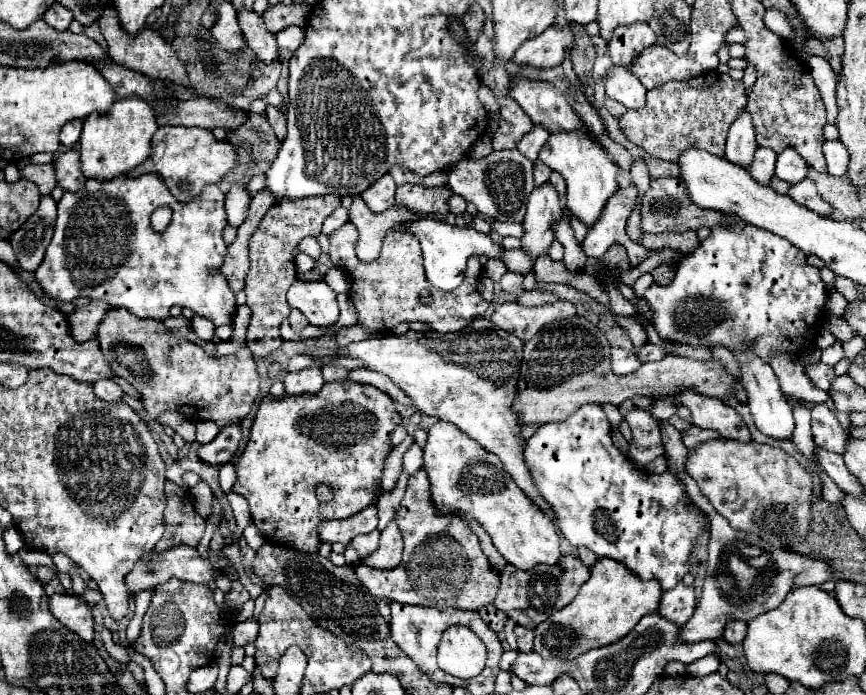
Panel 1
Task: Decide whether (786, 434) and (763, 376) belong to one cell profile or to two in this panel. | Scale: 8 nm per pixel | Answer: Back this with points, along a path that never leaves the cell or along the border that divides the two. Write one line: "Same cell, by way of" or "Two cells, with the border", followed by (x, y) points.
Same cell, by way of (768, 417)

